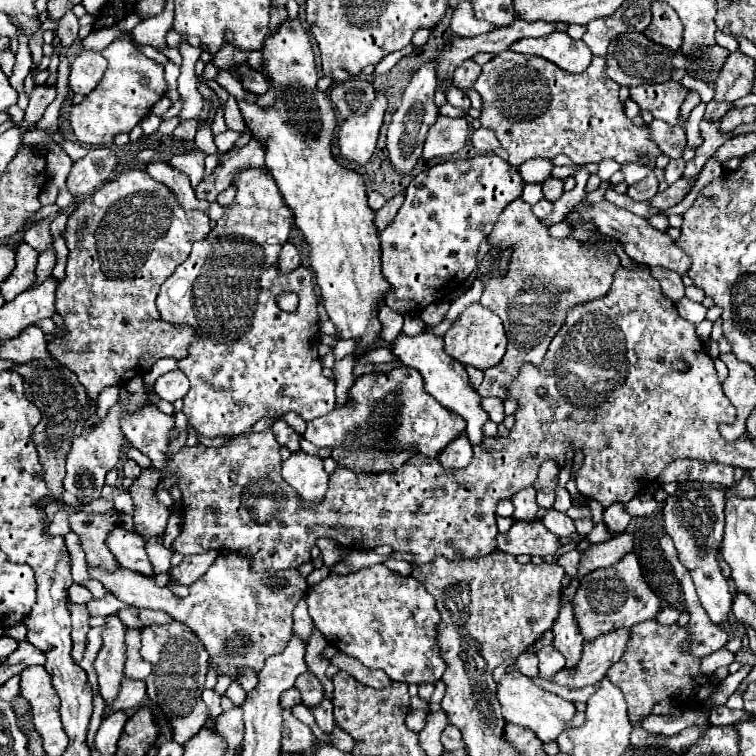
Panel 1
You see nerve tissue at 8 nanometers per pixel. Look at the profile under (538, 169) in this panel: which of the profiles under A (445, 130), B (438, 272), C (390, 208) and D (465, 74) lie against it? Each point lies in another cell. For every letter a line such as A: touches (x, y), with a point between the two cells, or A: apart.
A: apart
B: touches (521, 176)
C: apart
D: apart

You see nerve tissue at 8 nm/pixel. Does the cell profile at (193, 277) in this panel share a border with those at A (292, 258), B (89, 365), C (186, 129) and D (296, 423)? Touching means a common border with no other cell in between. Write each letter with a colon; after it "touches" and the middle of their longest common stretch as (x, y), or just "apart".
A: touches (285, 272)
B: touches (159, 290)
C: apart
D: touches (295, 413)

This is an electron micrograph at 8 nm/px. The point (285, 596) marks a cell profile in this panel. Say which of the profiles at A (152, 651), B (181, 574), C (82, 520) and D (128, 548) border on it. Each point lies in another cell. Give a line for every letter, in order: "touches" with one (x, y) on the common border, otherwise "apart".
A: touches (197, 637)
B: touches (206, 571)
C: touches (103, 567)
D: touches (134, 571)

